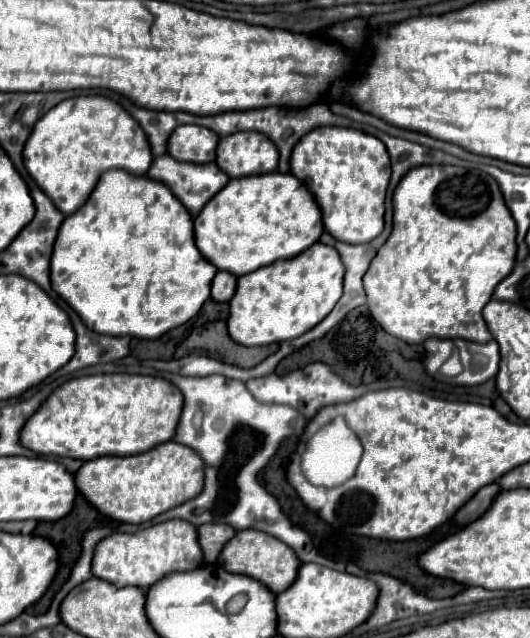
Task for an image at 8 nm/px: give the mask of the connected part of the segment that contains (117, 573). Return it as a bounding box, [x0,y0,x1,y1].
[92,520,202,588]

